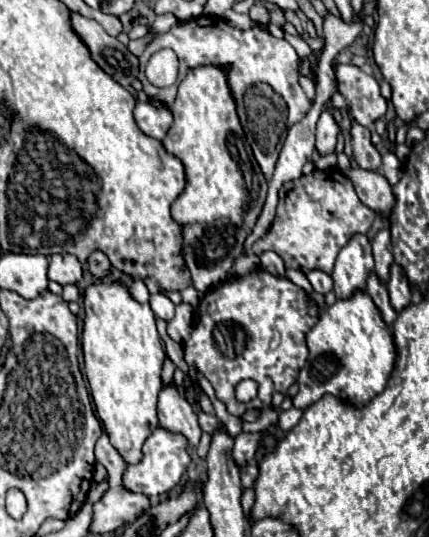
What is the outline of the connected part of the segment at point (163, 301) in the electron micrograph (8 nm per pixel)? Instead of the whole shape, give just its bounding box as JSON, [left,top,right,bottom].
[149,293,175,321]

